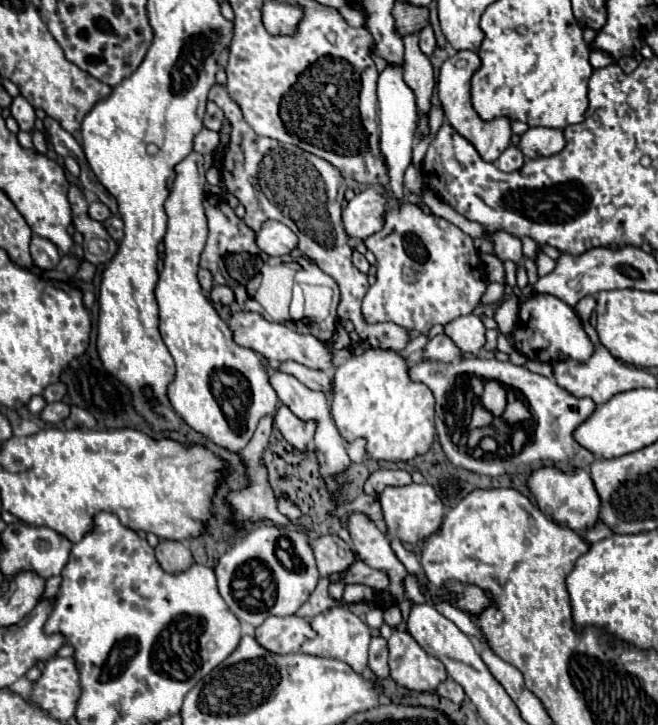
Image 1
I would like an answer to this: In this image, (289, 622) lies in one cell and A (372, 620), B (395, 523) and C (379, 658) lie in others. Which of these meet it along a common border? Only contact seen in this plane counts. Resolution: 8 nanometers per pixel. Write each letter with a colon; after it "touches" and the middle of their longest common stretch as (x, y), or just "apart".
A: apart
B: apart
C: apart

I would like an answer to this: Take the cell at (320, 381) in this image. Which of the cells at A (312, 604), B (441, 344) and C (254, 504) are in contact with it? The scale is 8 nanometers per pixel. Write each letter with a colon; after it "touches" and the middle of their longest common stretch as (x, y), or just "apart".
A: apart
B: apart
C: apart

